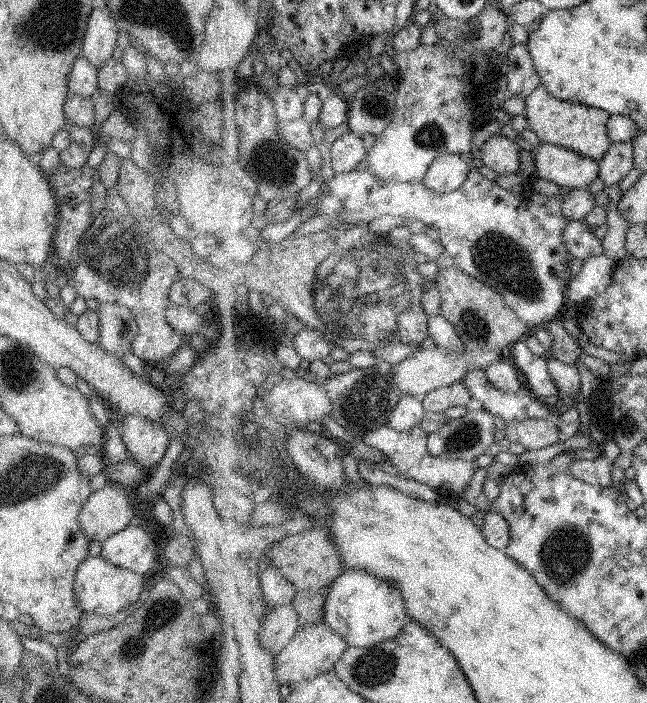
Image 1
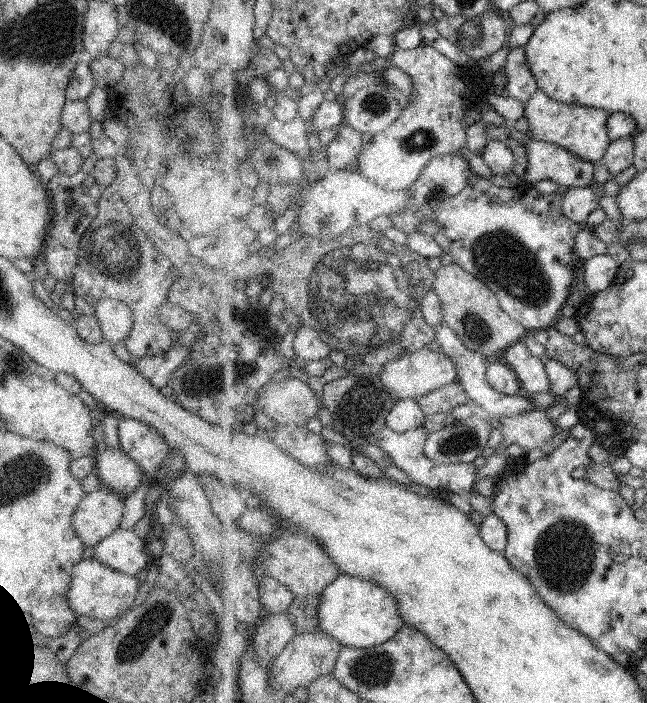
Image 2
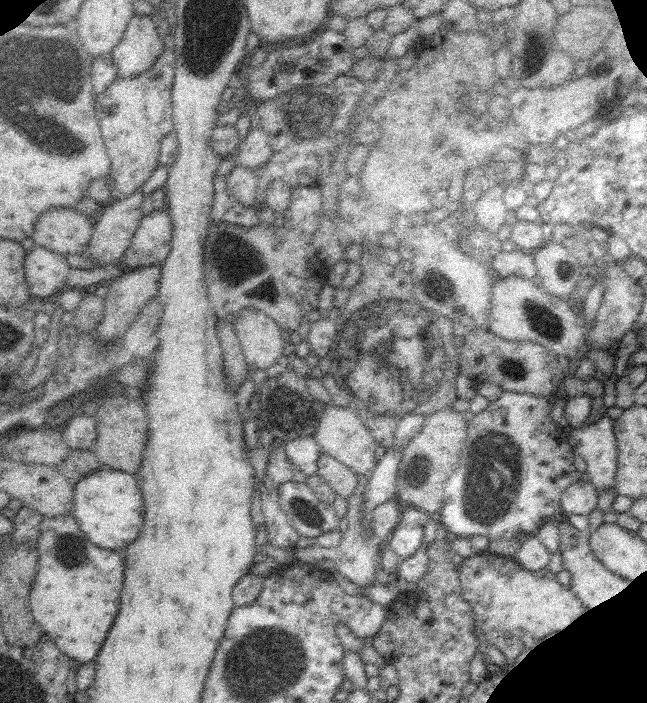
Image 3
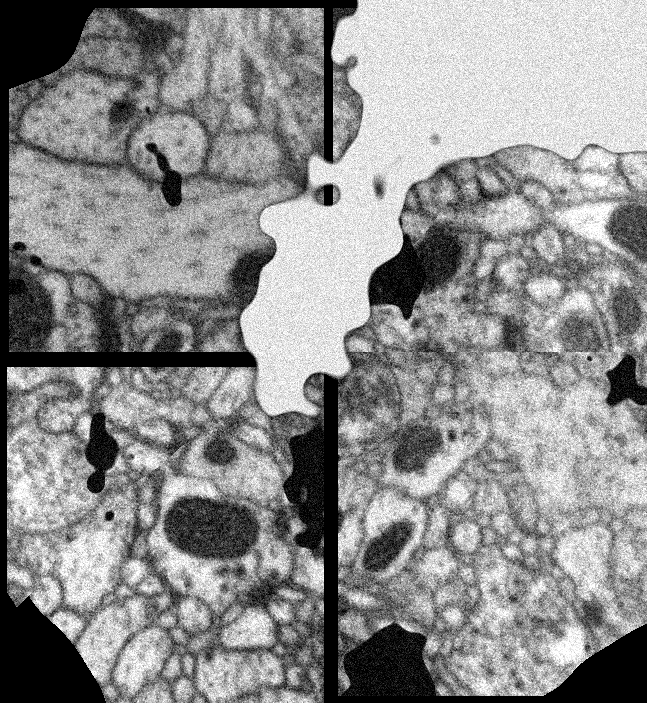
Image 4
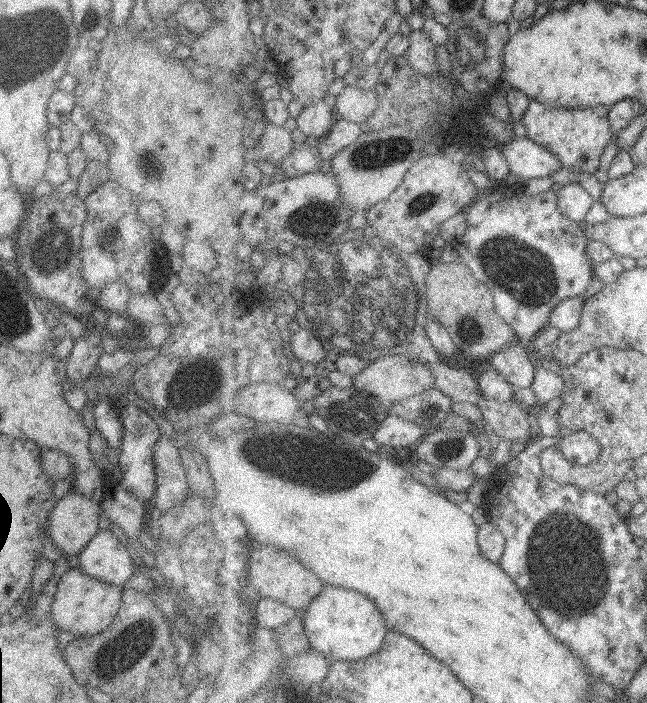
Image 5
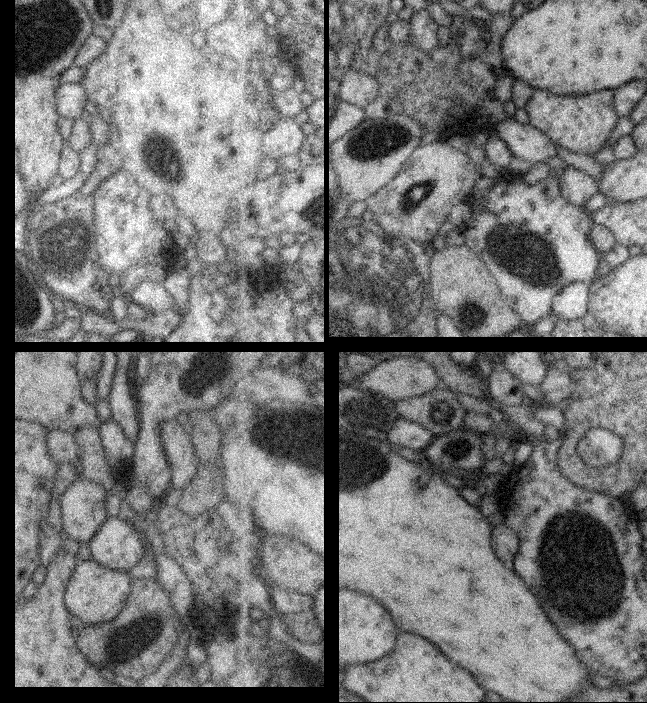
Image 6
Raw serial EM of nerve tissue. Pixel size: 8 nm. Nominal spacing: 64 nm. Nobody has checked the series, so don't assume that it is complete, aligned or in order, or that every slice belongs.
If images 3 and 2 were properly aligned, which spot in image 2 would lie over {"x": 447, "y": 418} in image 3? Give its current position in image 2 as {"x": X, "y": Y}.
{"x": 443, "y": 277}

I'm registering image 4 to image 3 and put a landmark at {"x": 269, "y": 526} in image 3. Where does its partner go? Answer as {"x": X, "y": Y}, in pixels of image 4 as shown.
{"x": 150, "y": 313}

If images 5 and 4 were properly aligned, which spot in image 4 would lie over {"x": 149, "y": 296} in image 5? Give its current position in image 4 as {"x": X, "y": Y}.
{"x": 519, "y": 313}

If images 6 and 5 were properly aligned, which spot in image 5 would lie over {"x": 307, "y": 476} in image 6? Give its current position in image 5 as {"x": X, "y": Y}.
{"x": 292, "y": 492}

